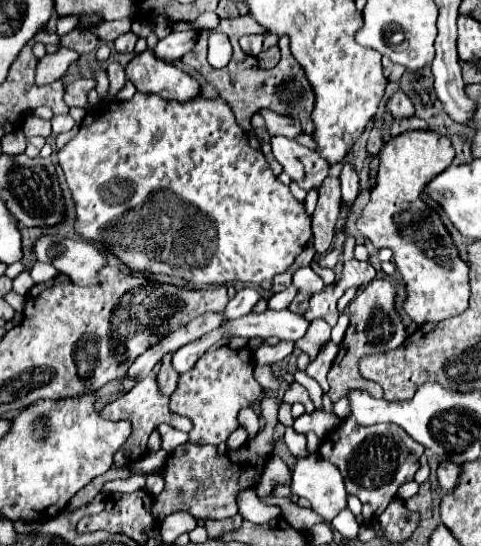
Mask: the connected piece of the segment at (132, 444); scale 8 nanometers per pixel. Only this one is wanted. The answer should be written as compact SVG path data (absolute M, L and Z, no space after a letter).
M143 378L143 380L139 380L139 382L133 386L133 390L129 390L127 394L123 394L119 400L113 400L111 404L107 404L107 406L99 412L99 416L101 416L101 418L107 418L107 420L131 420L131 424L133 424L133 432L131 432L131 438L129 438L129 442L127 442L127 448L123 448L123 450L119 450L119 452L115 454L115 466L117 466L117 468L125 468L131 460L135 460L137 456L141 456L141 454L145 452L145 442L147 442L149 434L151 434L161 422L169 422L171 426L175 426L175 428L179 428L179 430L183 430L183 432L189 432L189 428L193 426L189 418L183 418L183 416L179 416L179 414L175 414L175 412L169 410L169 398L159 392L157 382L155 382L153 378Z

